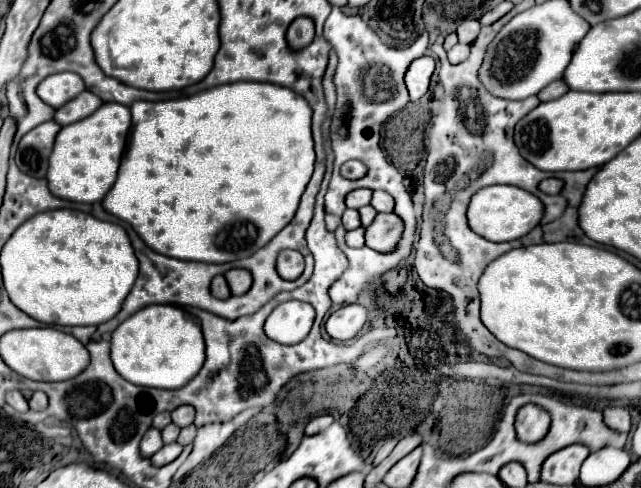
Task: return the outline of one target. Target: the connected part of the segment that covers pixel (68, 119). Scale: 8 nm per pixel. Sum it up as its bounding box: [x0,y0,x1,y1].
[53,90,103,126]

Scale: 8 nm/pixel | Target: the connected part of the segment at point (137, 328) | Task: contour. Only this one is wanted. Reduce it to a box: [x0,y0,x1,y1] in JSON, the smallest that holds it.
[111,304,205,390]

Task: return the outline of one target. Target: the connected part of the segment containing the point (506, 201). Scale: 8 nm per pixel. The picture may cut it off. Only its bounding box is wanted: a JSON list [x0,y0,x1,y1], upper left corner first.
[467,186,543,242]

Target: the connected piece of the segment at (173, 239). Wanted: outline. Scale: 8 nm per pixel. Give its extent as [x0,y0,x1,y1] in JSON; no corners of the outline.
[103,82,315,264]

